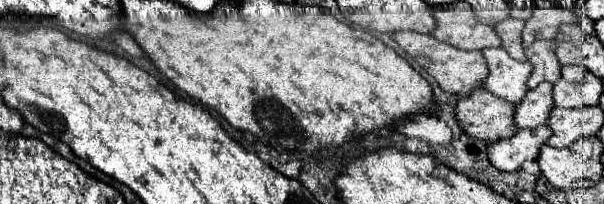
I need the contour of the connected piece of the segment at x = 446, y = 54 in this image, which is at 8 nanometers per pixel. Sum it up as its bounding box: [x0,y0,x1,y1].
[395,32,489,96]

